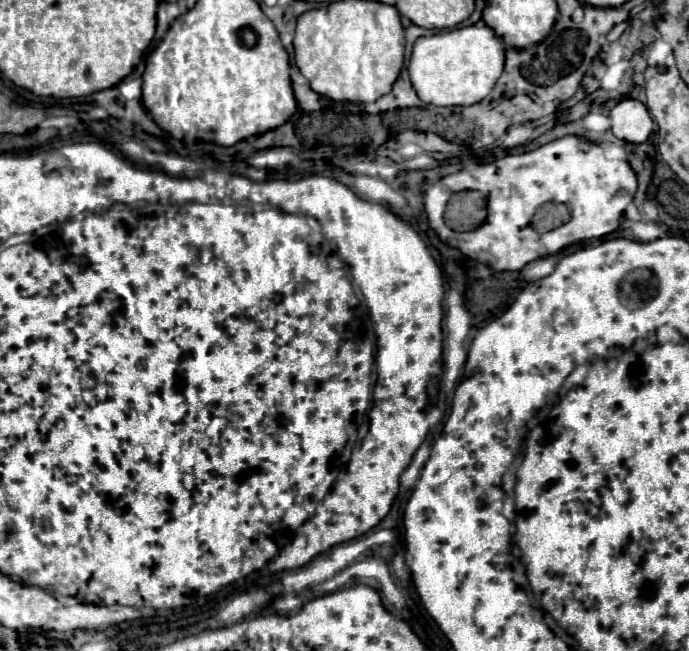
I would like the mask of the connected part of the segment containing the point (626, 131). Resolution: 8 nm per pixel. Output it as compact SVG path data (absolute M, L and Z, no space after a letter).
M623 99L611 111L611 131L627 143L645 143L653 131L653 119L641 101Z

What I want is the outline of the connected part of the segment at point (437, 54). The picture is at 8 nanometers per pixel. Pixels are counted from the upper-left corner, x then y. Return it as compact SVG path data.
M478 21L468 27L441 31L431 37L419 37L413 47L409 77L419 99L437 107L473 105L485 99L503 73L505 49L501 39Z

